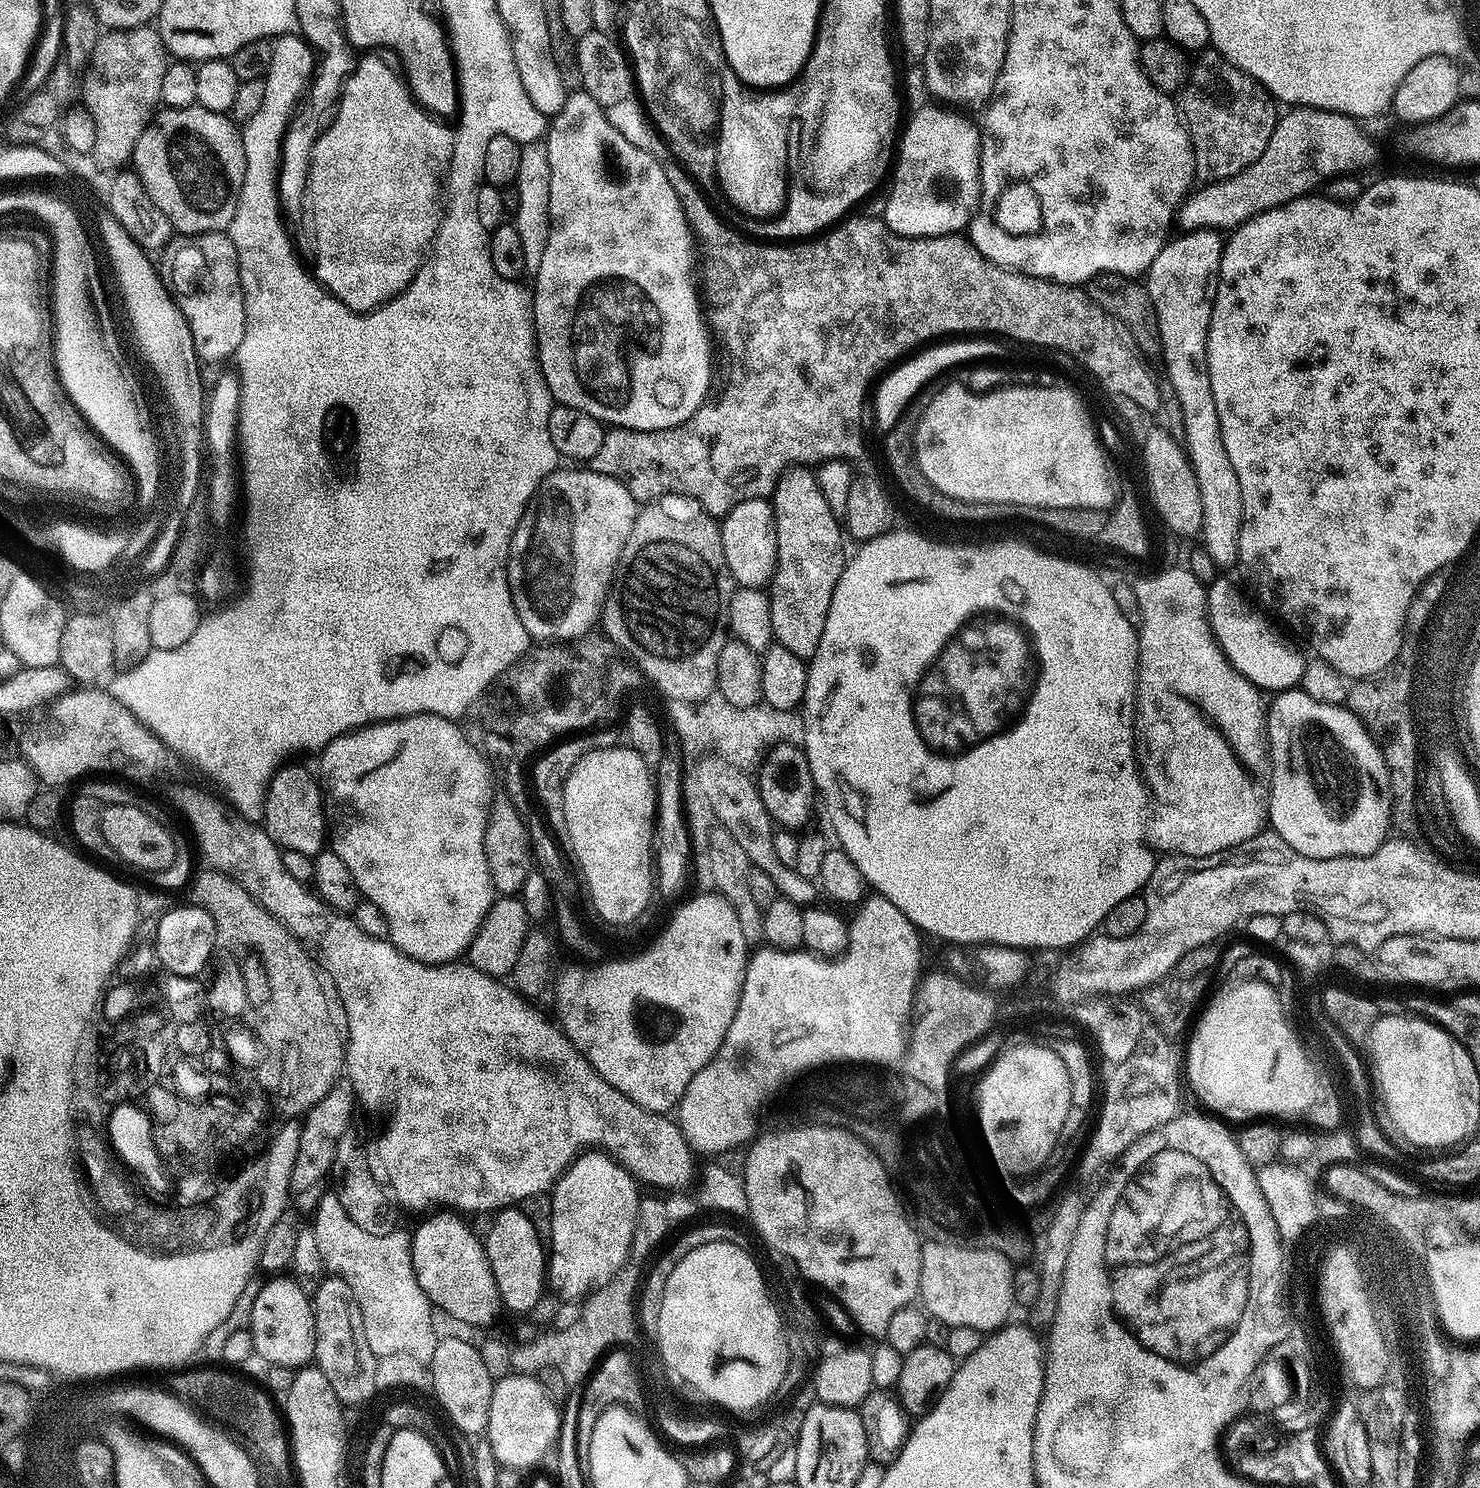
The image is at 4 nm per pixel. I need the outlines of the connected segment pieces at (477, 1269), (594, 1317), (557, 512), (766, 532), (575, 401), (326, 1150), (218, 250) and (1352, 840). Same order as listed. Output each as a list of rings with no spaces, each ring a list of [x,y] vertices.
[[[448,1210],[425,1215],[421,1220],[424,1221],[417,1226],[416,1233],[411,1233],[410,1239],[414,1274],[426,1298],[439,1311],[441,1308],[446,1315],[464,1324],[484,1328],[494,1323],[502,1313],[502,1305],[483,1239],[468,1229],[464,1221],[467,1219]]]
[[[628,1276],[617,1279],[615,1282],[591,1293],[583,1301],[582,1318],[574,1326],[562,1328],[558,1324],[553,1325],[542,1333],[540,1331],[529,1341],[521,1343],[520,1347],[516,1346],[511,1354],[511,1368],[519,1375],[537,1375],[540,1371],[545,1369],[554,1369],[556,1374],[560,1377],[557,1386],[550,1389],[552,1398],[558,1402],[563,1401],[562,1398],[568,1394],[568,1388],[579,1389],[581,1385],[587,1381],[591,1376],[593,1368],[600,1363],[602,1357],[613,1346],[624,1346],[627,1342],[628,1336],[632,1336],[638,1332],[638,1312],[634,1307],[634,1297],[638,1292],[638,1282]]]
[[[564,466],[561,470],[554,470],[550,475],[545,476],[542,483],[536,485],[536,492],[528,502],[528,507],[523,509],[520,514],[520,520],[512,529],[512,541],[506,549],[506,579],[510,582],[510,594],[512,595],[512,611],[518,614],[520,626],[525,628],[529,637],[537,641],[539,636],[551,636],[554,642],[558,642],[564,636],[570,636],[572,633],[582,632],[588,624],[592,623],[592,617],[600,618],[604,611],[604,602],[607,599],[610,584],[616,579],[616,567],[620,561],[622,550],[626,546],[626,538],[630,538],[630,530],[634,530],[634,522],[638,511],[638,502],[614,478],[606,474],[598,474],[591,470],[585,470],[580,466]]]
[[[767,499],[738,502],[728,515],[719,521],[722,550],[726,550],[726,566],[741,588],[767,589],[776,573],[778,542],[772,505]]]
[[[583,90],[573,91],[566,98],[566,102],[562,106],[562,110],[558,110],[558,114],[551,117],[550,123],[546,128],[546,143],[548,153],[550,154],[550,234],[546,238],[546,250],[542,253],[542,262],[538,266],[538,270],[534,274],[536,280],[536,289],[530,292],[530,323],[536,327],[536,363],[538,371],[544,376],[544,386],[550,390],[553,401],[556,404],[565,404],[574,410],[582,410],[586,414],[590,414],[601,424],[605,426],[615,426],[617,428],[631,428],[633,432],[657,432],[658,430],[666,430],[667,428],[678,428],[687,425],[689,421],[695,417],[698,409],[703,407],[705,401],[709,399],[710,392],[708,387],[711,386],[712,376],[710,370],[712,368],[712,352],[708,346],[710,344],[710,334],[706,329],[705,319],[702,317],[702,304],[698,297],[698,290],[694,288],[692,282],[692,272],[694,276],[694,237],[688,229],[684,211],[680,206],[678,194],[674,194],[674,186],[670,186],[670,182],[666,179],[666,174],[662,170],[660,162],[643,150],[638,150],[637,146],[628,142],[612,127],[607,121],[607,114],[604,107],[598,104]]]
[[[346,1078],[330,1086],[330,1094],[322,1098],[310,1111],[304,1113],[298,1138],[298,1155],[294,1158],[294,1170],[290,1170],[290,1189],[293,1193],[308,1192],[315,1184],[320,1184],[333,1171],[339,1139],[350,1131],[352,1111],[357,1111],[358,1103],[352,1083]]]
[[[203,232],[186,236],[173,235],[170,243],[162,249],[164,266],[162,264],[162,277],[171,291],[178,310],[185,316],[186,325],[190,328],[194,350],[200,352],[197,357],[205,365],[220,364],[237,355],[242,346],[242,334],[248,332],[248,305],[246,293],[242,290],[240,281],[240,252],[234,246],[231,235],[223,232]]]
[[[1302,690],[1275,693],[1266,712],[1270,749],[1267,823],[1271,831],[1306,858],[1369,856],[1390,836],[1392,795],[1388,767],[1377,737],[1346,706],[1310,698]]]

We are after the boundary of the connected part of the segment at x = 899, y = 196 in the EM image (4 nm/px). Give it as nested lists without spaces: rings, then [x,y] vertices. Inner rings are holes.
[[[936,107],[940,108],[920,108],[909,120],[907,117],[898,140],[898,155],[890,172],[892,189],[884,200],[882,219],[899,236],[963,233],[982,204],[980,128],[951,107]]]

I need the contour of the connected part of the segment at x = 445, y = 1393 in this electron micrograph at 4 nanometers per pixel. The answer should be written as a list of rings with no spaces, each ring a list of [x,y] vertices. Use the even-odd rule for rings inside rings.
[[[448,1336],[436,1341],[436,1376],[440,1397],[447,1404],[448,1411],[455,1416],[457,1424],[468,1431],[487,1433],[492,1397],[492,1375],[482,1363],[482,1354],[475,1343]]]

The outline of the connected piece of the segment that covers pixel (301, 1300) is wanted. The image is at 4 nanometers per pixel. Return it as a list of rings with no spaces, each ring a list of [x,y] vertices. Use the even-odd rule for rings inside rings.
[[[280,1274],[263,1281],[258,1298],[254,1301],[250,1331],[254,1353],[265,1360],[265,1365],[298,1370],[305,1360],[316,1355],[316,1323],[312,1301],[295,1279],[287,1275]]]

